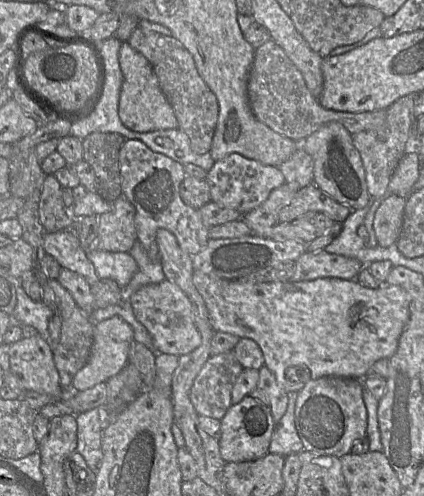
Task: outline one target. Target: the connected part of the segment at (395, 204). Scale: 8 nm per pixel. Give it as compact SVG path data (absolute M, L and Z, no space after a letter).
M389 195L383 198L375 210L373 228L378 245L394 245L401 233L406 198Z

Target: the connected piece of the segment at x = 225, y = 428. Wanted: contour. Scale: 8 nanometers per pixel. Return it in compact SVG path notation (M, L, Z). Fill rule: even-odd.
M256 389L250 392L239 403L232 405L220 422L220 454L226 463L253 461L269 453L276 423L271 413L270 402L263 391Z

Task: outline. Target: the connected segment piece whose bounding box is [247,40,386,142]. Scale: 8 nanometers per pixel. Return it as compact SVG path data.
M273 40L255 49L247 81L247 97L251 112L257 120L296 142L302 142L329 122L340 123L351 134L380 129L386 123L386 109L345 112L322 107L310 93L302 73Z

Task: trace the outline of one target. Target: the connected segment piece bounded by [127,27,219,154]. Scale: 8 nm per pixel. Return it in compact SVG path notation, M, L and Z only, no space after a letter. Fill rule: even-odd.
M137 27L128 44L151 64L161 90L174 108L178 127L189 138L190 148L196 154L210 152L218 122L219 104L216 95L198 73L193 56L173 36L166 36Z

